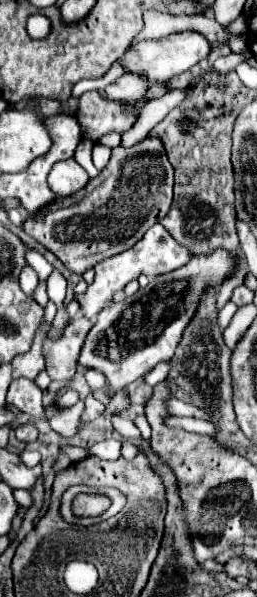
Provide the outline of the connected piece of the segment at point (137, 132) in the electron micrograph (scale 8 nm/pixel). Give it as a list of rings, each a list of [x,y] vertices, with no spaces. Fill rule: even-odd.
[[[171,88],[164,96],[148,102],[134,124],[123,133],[121,145],[131,147],[146,138],[147,133],[186,97],[187,89]]]

